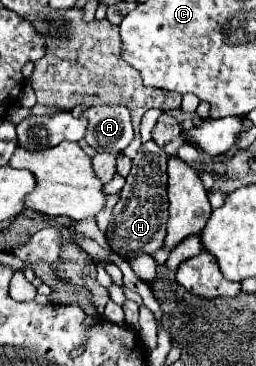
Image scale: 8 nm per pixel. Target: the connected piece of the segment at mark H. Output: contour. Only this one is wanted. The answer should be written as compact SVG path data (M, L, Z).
M147 141L141 145L139 155L131 161L127 183L121 189L119 203L113 207L111 221L105 231L111 251L131 261L139 255L151 255L153 251L161 249L167 217L167 155L155 141Z

